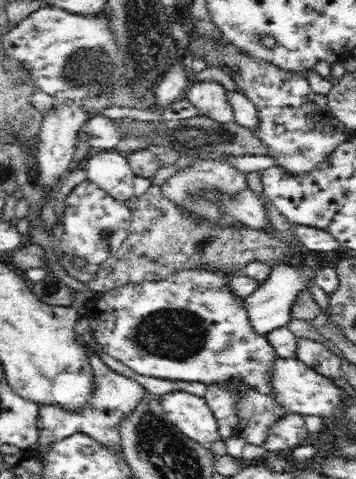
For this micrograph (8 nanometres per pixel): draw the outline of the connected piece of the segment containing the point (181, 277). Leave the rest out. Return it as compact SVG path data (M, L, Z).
M183 268L182 270L177 270L173 274L173 277L167 277L167 280L165 281L143 281L135 285L129 283L123 287L111 289L109 293L96 293L96 298L88 301L88 308L84 311L83 317L89 320L91 327L91 334L89 337L103 348L103 352L115 360L127 365L127 367L136 371L139 375L171 379L173 381L200 381L207 386L209 384L221 384L223 387L230 381L239 380L239 382L245 386L245 391L241 393L241 397L239 397L239 401L237 401L239 417L238 427L241 429L241 431L239 431L239 436L245 439L245 443L263 446L267 434L273 429L273 425L275 425L281 417L287 415L284 407L281 407L277 403L273 388L271 387L273 373L272 365L275 363L275 359L277 359L278 356L277 352L275 352L275 348L269 344L269 339L265 335L253 331L253 326L251 326L251 321L249 320L244 300L241 297L235 296L230 289L230 279L234 274L237 273L213 272L213 270L207 270L205 268Z

